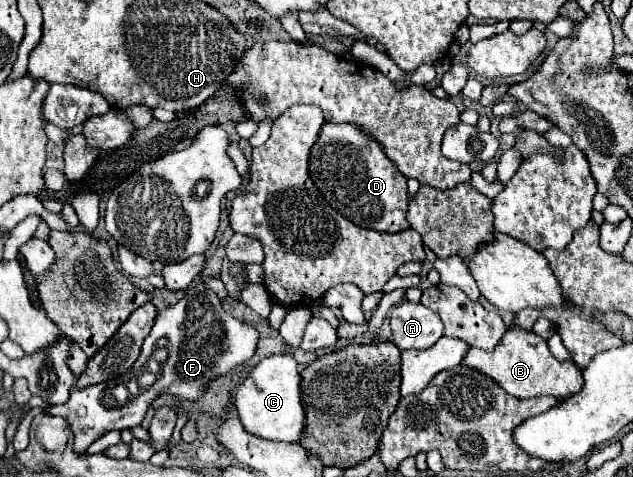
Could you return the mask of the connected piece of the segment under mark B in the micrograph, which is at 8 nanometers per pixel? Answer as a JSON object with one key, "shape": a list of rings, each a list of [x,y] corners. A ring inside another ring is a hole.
{"shape":[[[508,325],[504,337],[500,339],[500,345],[492,353],[486,353],[484,349],[470,347],[464,355],[462,365],[470,369],[478,369],[480,373],[492,377],[506,393],[518,397],[518,399],[530,399],[540,395],[552,395],[552,397],[570,397],[578,393],[584,385],[584,377],[580,367],[576,367],[572,361],[556,361],[552,353],[548,351],[548,345],[542,337],[538,337],[534,331],[520,329],[518,325]]]}

